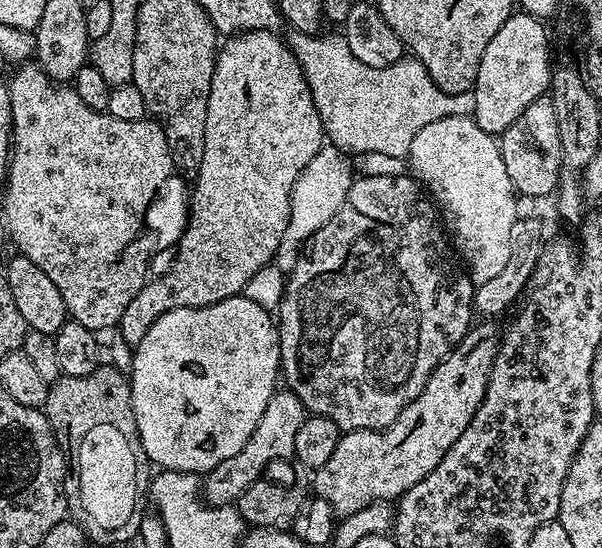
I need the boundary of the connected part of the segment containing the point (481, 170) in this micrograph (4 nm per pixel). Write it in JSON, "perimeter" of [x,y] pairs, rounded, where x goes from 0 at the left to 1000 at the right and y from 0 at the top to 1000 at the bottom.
{"perimeter":[[[784,212],[729,215],[689,245],[689,259],[683,259],[676,286],[676,307],[686,327],[716,359],[736,414],[779,498],[779,509],[787,520],[816,515],[816,507],[826,505],[849,471],[849,412],[855,412],[862,398],[862,358],[849,325],[842,325],[842,303],[836,303],[832,266],[821,243],[804,241]]]}

